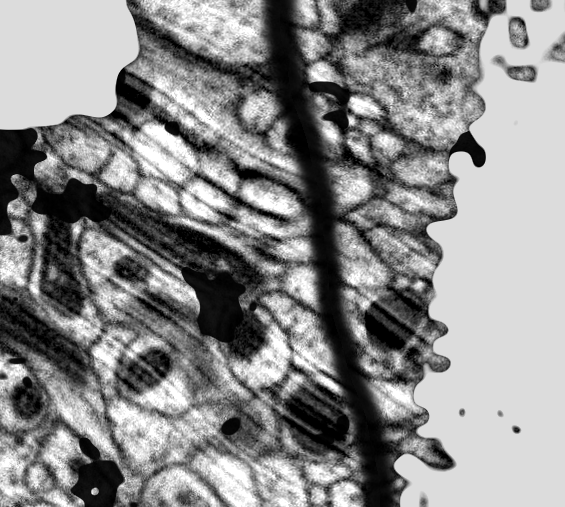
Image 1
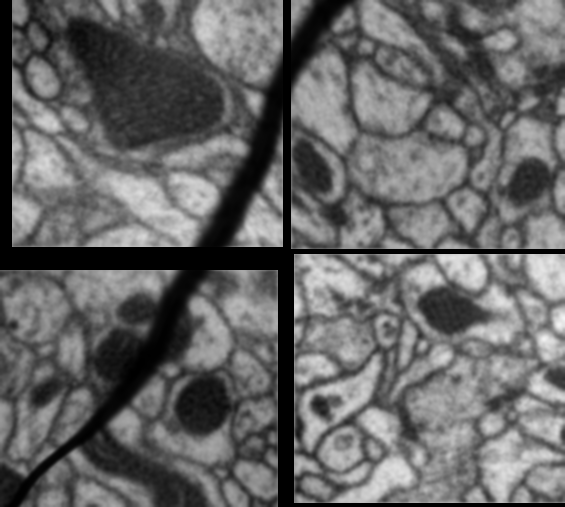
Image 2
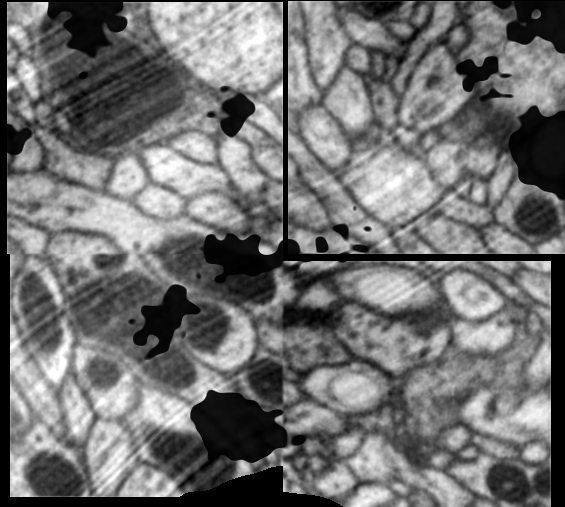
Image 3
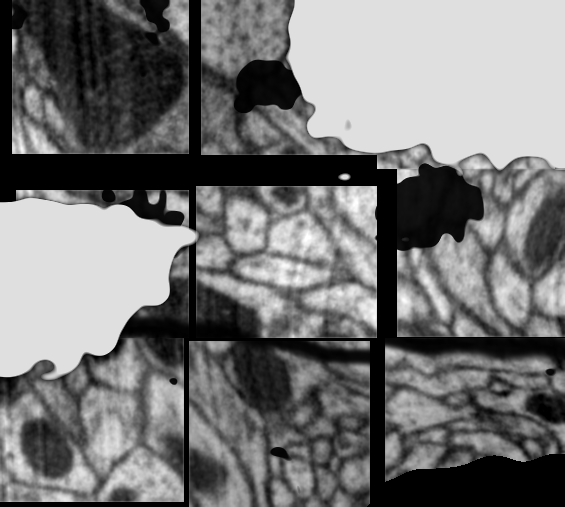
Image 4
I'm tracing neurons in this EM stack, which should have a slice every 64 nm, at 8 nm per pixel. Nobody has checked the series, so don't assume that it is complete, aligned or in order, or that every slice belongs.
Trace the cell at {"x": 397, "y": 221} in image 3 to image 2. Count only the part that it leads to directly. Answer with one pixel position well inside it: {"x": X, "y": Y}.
{"x": 423, "y": 169}

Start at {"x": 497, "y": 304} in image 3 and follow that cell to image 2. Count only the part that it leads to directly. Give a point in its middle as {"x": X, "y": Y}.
{"x": 459, "y": 260}

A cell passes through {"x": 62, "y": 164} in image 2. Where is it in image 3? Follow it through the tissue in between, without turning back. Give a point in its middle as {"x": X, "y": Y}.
{"x": 29, "y": 152}

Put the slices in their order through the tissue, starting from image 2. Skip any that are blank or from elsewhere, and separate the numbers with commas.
2, 3, 4, 1

